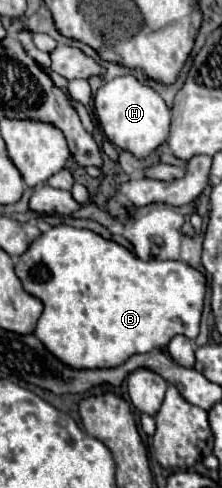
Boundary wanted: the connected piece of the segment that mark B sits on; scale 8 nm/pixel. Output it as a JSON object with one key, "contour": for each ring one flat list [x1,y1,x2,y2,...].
{"contour":[[56,226,42,232,28,250,18,258,16,276,22,288,42,300,44,312,36,324,34,336,62,364,74,370,98,370,124,364,132,354,152,352,170,342,172,336,184,334,194,340,200,331,200,316,206,292,204,276,184,262,174,260,140,260,124,246,104,240,90,230]]}

